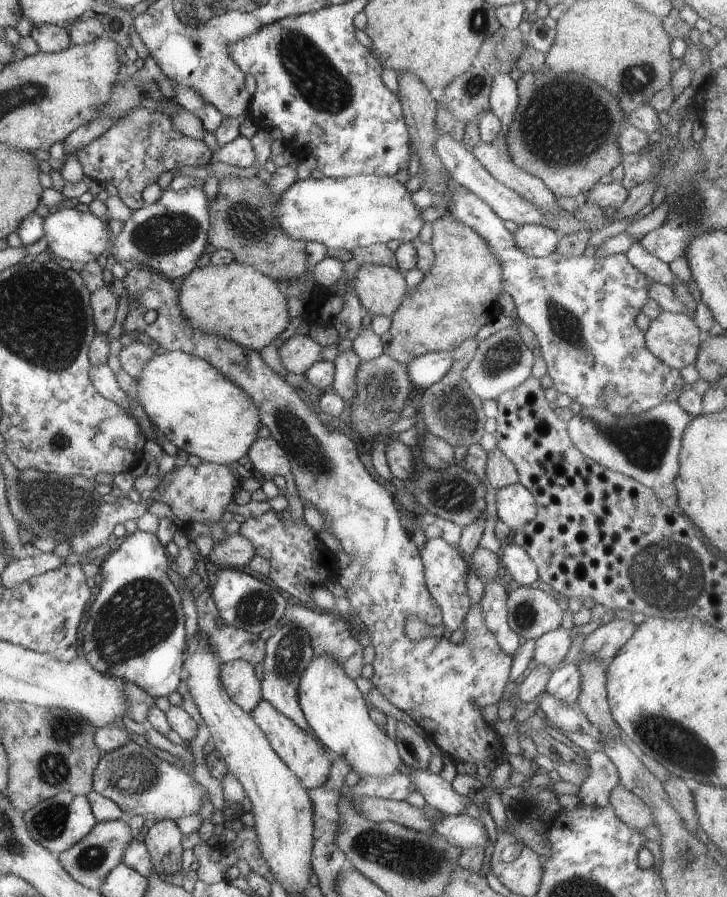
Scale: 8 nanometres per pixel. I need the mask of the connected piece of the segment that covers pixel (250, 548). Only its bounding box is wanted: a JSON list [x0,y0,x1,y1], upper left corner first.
[209,533,257,568]

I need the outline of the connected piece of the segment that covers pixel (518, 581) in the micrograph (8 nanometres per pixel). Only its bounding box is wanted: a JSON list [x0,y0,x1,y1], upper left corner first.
[500,539,539,586]

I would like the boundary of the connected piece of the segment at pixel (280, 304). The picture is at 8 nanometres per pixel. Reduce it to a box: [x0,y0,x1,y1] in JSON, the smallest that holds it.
[177,261,291,351]

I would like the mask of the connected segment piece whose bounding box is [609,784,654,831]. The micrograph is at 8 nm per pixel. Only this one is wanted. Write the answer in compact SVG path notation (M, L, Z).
M620 784L610 793L609 804L616 816L629 827L642 831L647 826L654 825L650 807Z

